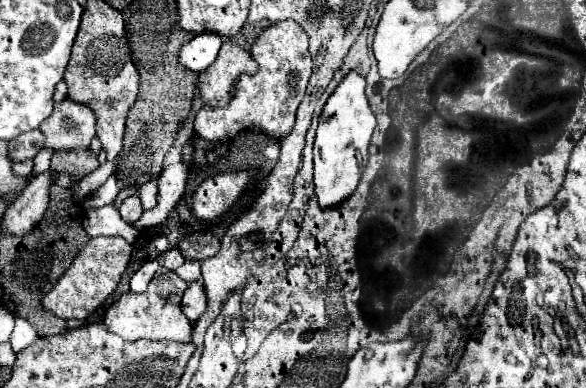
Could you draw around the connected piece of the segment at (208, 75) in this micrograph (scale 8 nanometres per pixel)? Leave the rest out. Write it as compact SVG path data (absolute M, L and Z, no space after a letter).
M224 42L216 62L206 68L204 72L200 72L198 78L198 86L202 92L202 98L206 104L210 106L224 106L230 100L230 88L234 84L234 80L240 74L254 74L256 72L256 62L252 60L250 52L246 52L244 48Z

